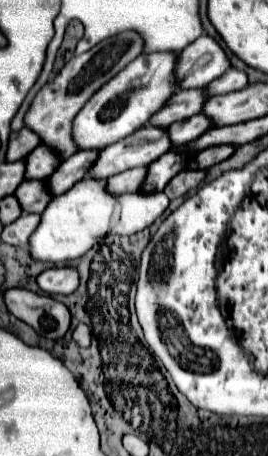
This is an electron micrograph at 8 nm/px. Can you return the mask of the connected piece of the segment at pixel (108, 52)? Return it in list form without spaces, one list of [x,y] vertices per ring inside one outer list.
[[[123,31],[115,37],[97,43],[87,53],[73,57],[59,71],[59,75],[37,93],[35,101],[31,103],[25,115],[25,125],[33,129],[45,145],[51,145],[63,159],[71,157],[77,151],[75,141],[71,137],[71,123],[75,115],[83,109],[83,105],[101,85],[111,81],[125,65],[129,65],[141,53],[143,53],[143,37],[139,37],[139,33],[135,31]]]

